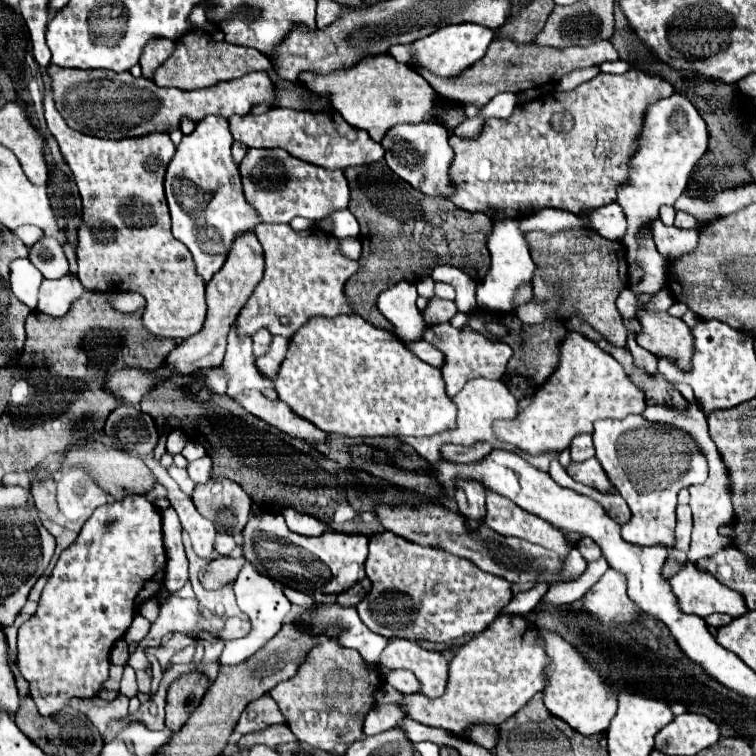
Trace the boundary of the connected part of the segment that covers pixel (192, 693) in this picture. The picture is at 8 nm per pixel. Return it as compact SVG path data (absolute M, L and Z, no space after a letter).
M190 673L176 679L168 689L168 705L166 705L166 727L170 733L178 733L194 707L200 703L210 683L200 673Z

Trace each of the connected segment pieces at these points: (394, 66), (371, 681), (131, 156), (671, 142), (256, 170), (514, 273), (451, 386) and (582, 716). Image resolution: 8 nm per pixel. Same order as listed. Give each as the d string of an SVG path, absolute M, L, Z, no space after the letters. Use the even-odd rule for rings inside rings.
M378 55L362 59L350 71L338 71L330 75L312 75L302 73L300 81L306 83L308 89L330 95L332 107L352 125L358 129L366 129L374 141L386 135L386 131L398 123L422 123L432 121L432 111L438 101L438 93L426 83L426 79L416 73L412 67L398 63L392 55ZM398 101L398 107L392 105Z
M322 635L298 673L288 681L278 683L270 691L270 697L278 703L286 725L298 741L322 751L334 751L338 745L352 745L364 737L364 717L374 707L374 691L382 685L382 677L362 663L358 651L338 647L338 639Z
M43 68L44 83L44 118L50 133L56 137L60 151L70 165L80 197L82 197L82 223L78 229L78 277L88 289L96 291L136 291L144 295L146 310L142 316L143 326L160 337L186 339L198 333L204 327L206 319L206 299L204 299L204 281L194 269L190 259L190 251L174 239L170 231L170 213L164 197L164 177L170 159L174 157L176 147L166 133L152 133L138 139L126 141L110 141L98 139L92 135L84 135L66 125L62 115L55 107L51 90L51 79L47 68Z
M674 93L668 99L660 99L646 109L644 129L638 137L638 147L628 163L628 183L618 185L616 203L622 207L628 231L622 239L626 247L628 265L642 269L642 279L630 283L634 295L652 295L658 287L666 287L668 259L658 255L654 239L650 237L650 223L658 219L658 209L662 205L672 205L688 187L690 175L698 161L708 151L708 127L700 117L696 107L680 93Z
M248 149L240 163L240 175L244 197L264 223L290 223L294 217L320 221L328 217L330 211L348 209L350 205L350 187L342 171L328 171L306 163L288 155L284 149Z
M494 219L492 221L492 233L488 235L488 249L492 255L492 267L488 275L482 279L482 285L478 285L476 301L482 311L496 311L496 313L508 313L512 311L512 297L514 291L522 283L530 283L534 275L534 263L528 251L528 245L524 241L524 233L518 229L516 219Z
M450 323L430 325L424 331L424 341L436 345L446 355L446 361L442 365L442 377L446 381L446 393L450 397L454 397L470 379L476 379L476 377L502 379L506 373L506 363L510 361L510 355L514 355L508 343L490 341L486 335L482 335L480 331L474 331L468 325L464 325L462 329L456 329Z
M538 627L540 637L546 641L546 653L552 659L552 667L548 669L548 687L544 691L544 705L546 709L564 719L572 729L576 729L582 735L596 735L604 733L610 719L616 713L616 693L614 689L596 673L594 669L588 667L588 663L582 659L582 655L560 635Z

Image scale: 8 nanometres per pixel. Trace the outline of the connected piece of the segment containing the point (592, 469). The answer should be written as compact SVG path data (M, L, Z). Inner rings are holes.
M596 457L588 459L586 463L570 463L568 475L574 481L578 481L582 485L588 485L588 487L594 487L602 493L608 493L610 487L612 487L610 479L606 479L606 471L602 471L602 465L598 463Z

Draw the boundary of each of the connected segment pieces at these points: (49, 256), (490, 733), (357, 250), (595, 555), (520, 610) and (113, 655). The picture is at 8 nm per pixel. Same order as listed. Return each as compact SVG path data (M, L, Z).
M44 237L40 239L32 249L30 255L32 263L42 271L42 275L46 279L58 279L68 271L68 259L64 255L62 245L52 239L52 237Z
M472 725L468 739L474 743L480 743L486 749L494 749L496 739L498 739L498 729L488 727L488 725Z
M350 237L350 239L338 239L338 247L340 247L342 255L346 255L348 259L354 259L354 261L360 259L360 253L362 253L360 239L356 239L356 237Z
M584 537L584 539L580 539L576 547L578 547L578 551L582 553L582 557L586 559L586 563L592 563L592 561L598 561L598 559L602 557L602 553L600 553L600 549L596 547L596 543L594 543L592 539L588 539L588 537Z
M538 583L532 589L515 595L510 603L502 609L502 614L522 615L528 614L535 608L548 590L548 584Z
M118 639L116 645L112 647L112 651L110 651L110 661L112 661L114 665L126 665L126 661L128 661L128 643L126 643L124 639Z

